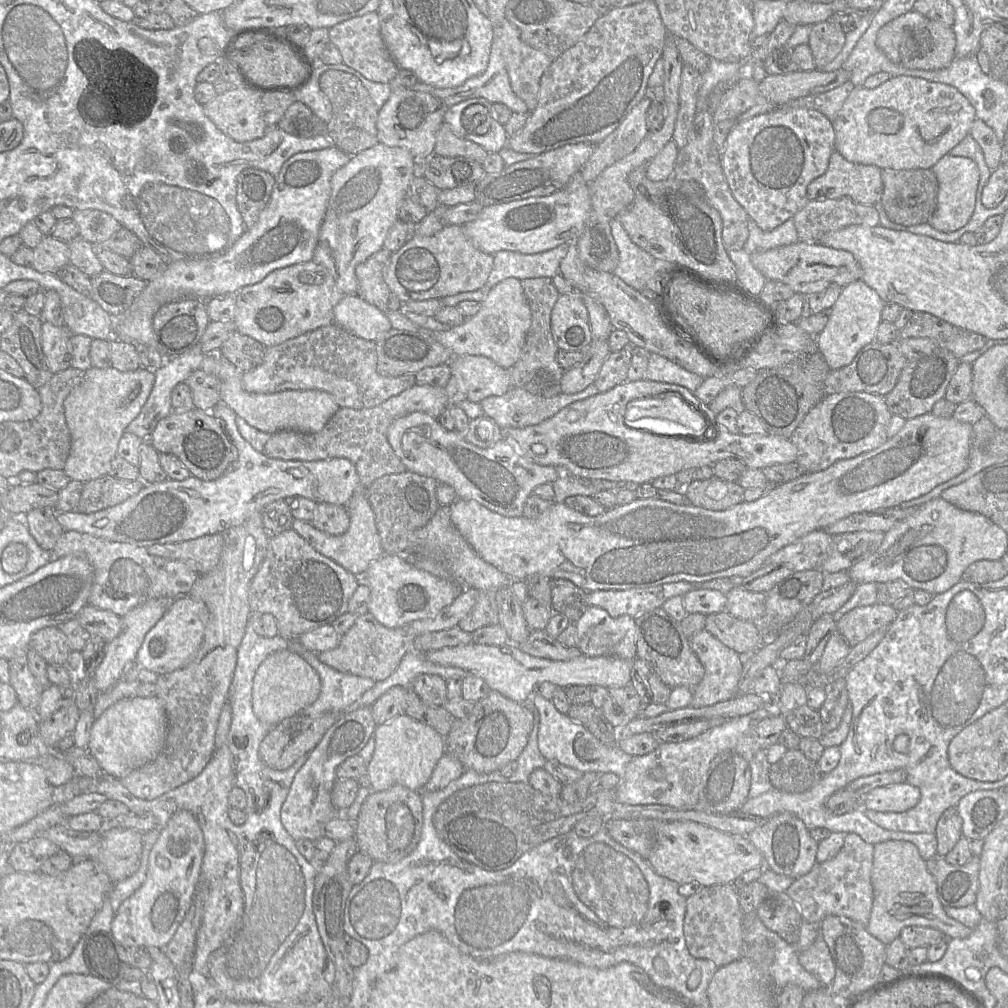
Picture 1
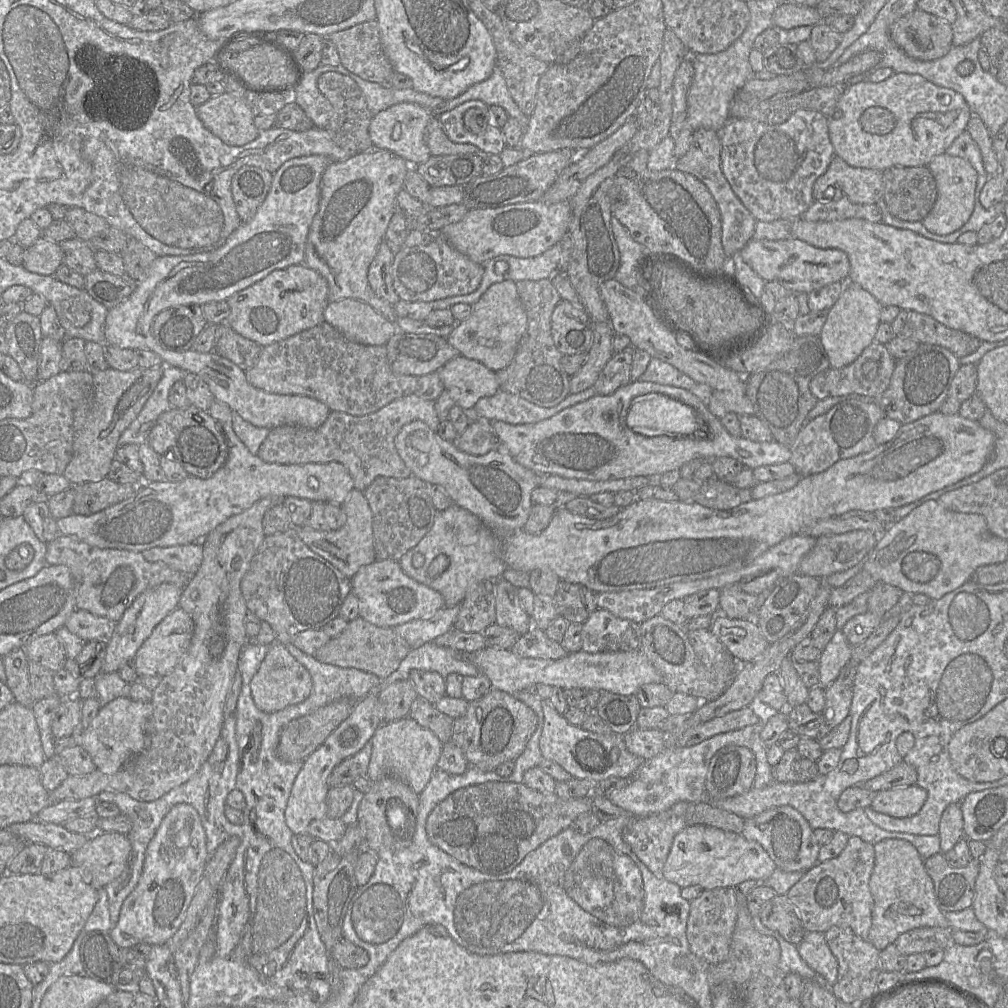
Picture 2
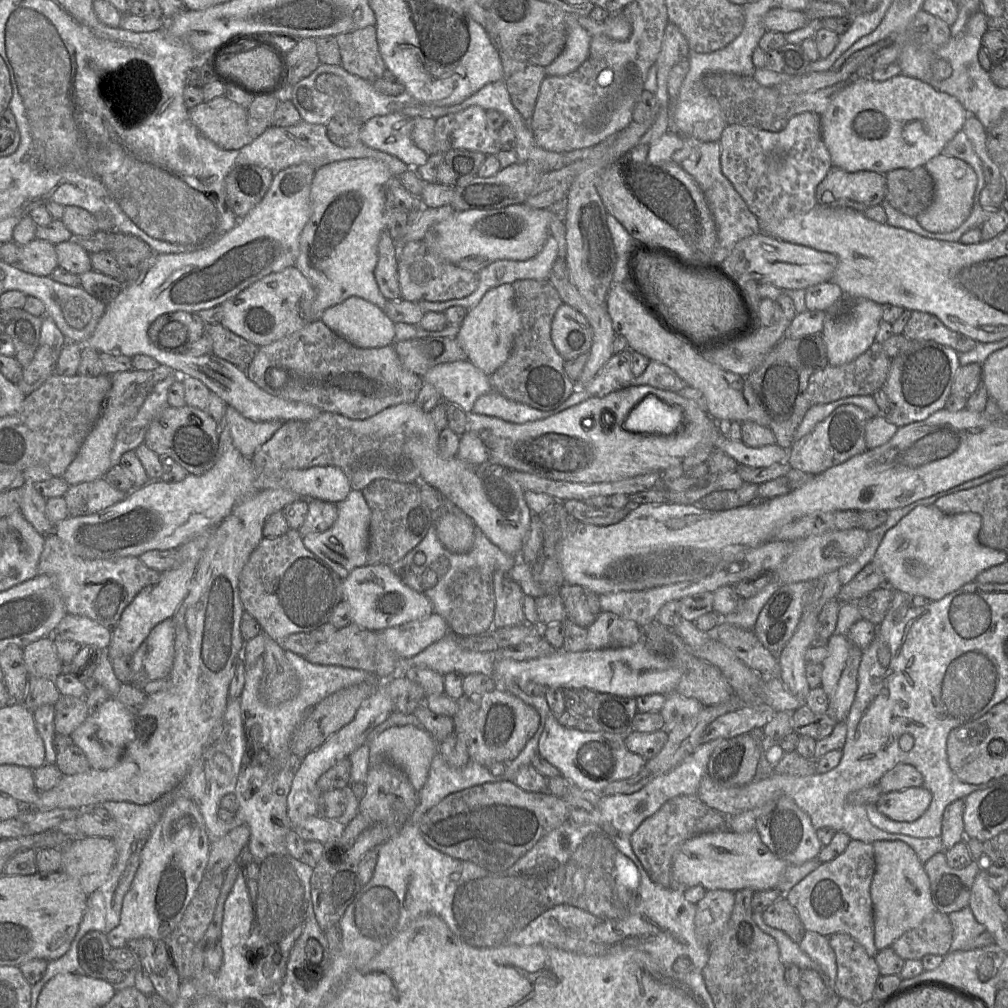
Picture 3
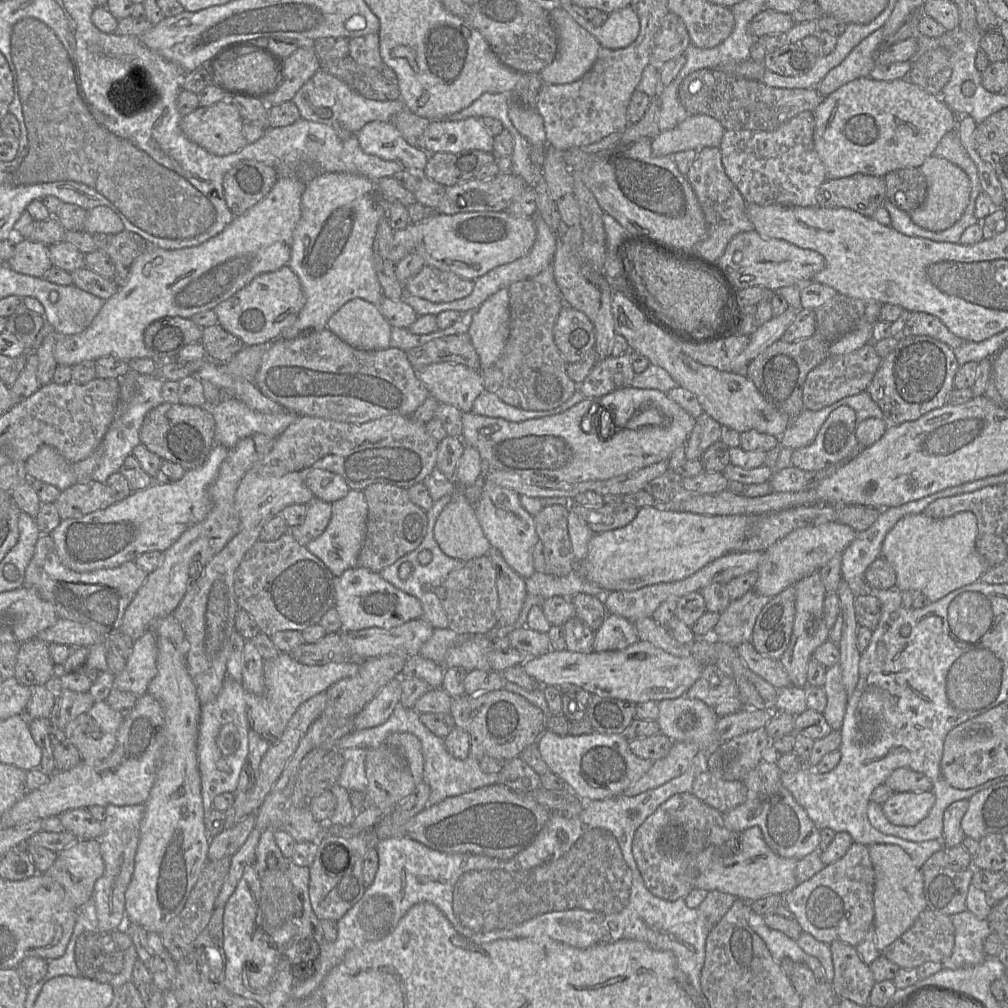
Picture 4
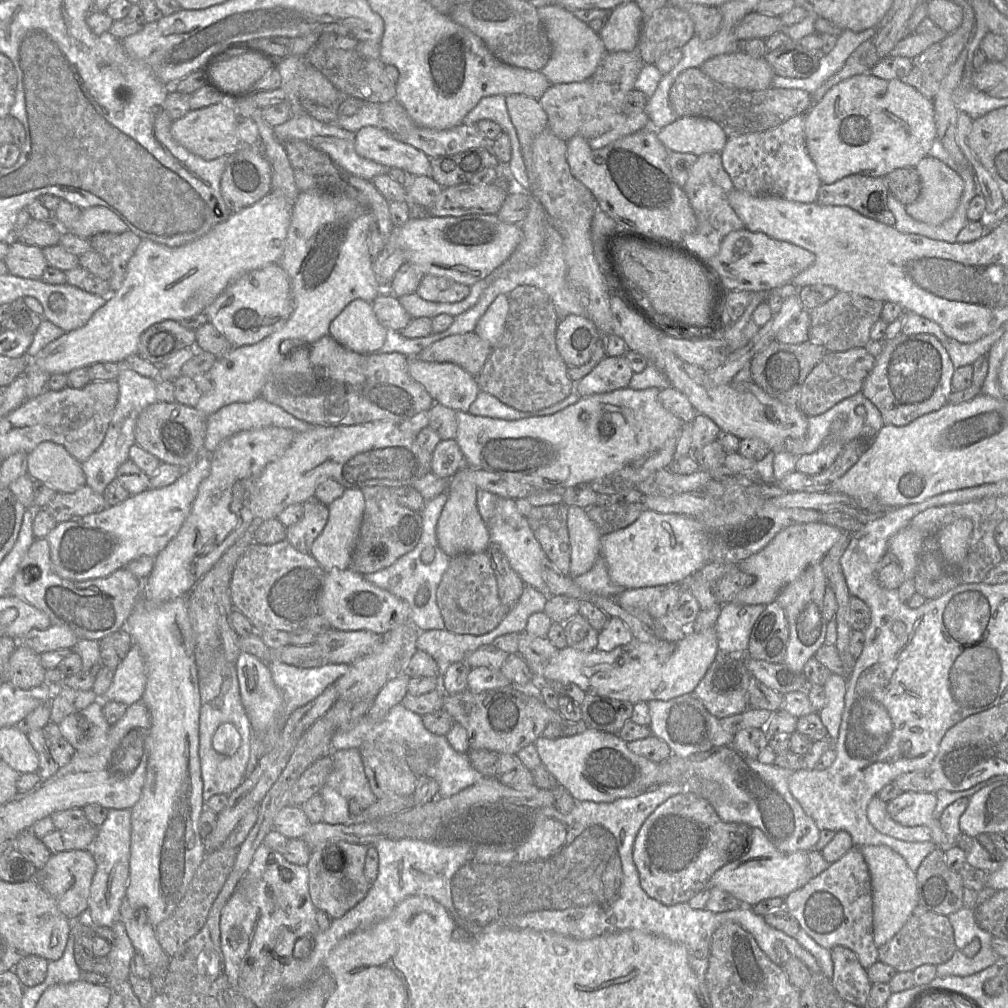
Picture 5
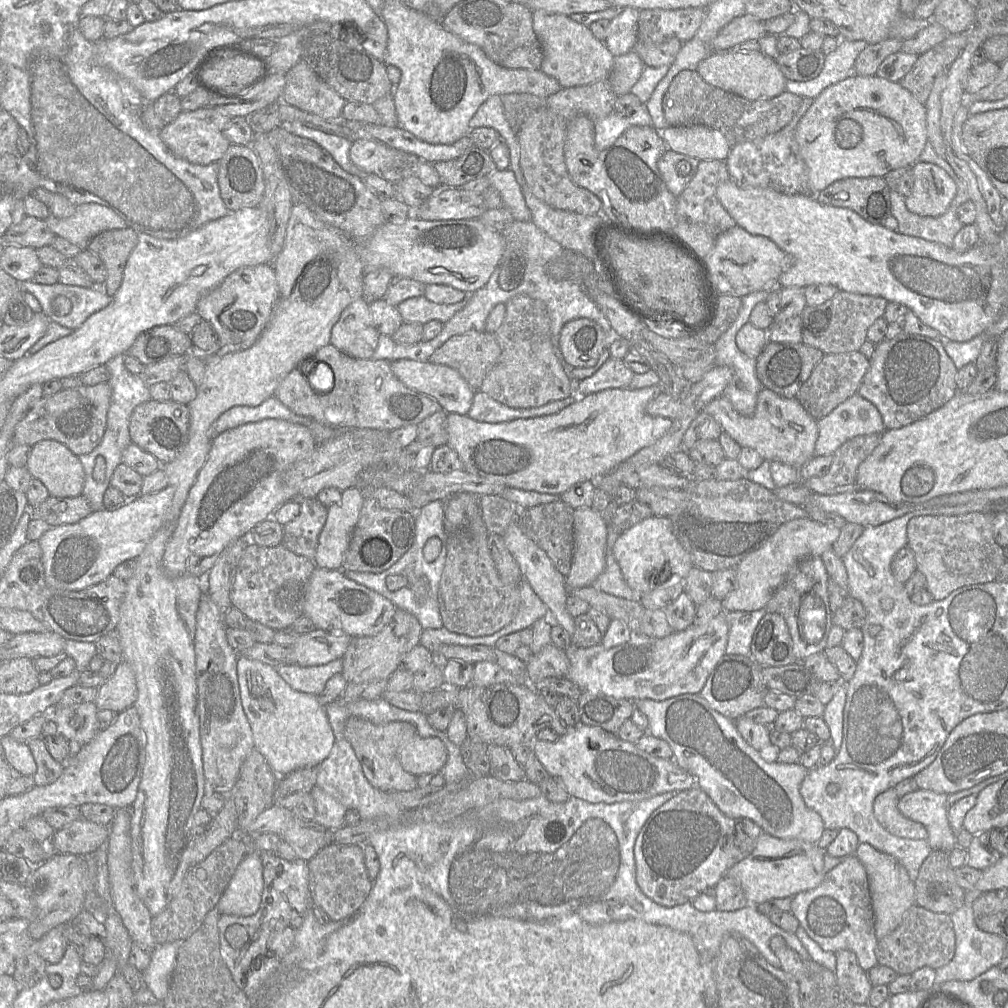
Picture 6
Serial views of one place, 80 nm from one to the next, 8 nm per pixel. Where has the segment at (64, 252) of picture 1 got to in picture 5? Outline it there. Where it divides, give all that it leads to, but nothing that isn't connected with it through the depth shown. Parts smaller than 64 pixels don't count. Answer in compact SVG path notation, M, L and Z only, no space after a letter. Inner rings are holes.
M17 240L9 241L9 250L3 262L10 274L29 279L41 279L48 267L42 248Z

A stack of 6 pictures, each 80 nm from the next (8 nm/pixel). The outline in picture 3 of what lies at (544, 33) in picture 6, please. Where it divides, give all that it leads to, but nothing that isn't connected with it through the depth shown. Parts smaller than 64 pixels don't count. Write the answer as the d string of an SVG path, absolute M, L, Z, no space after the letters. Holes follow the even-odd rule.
M567 13L567 40L561 54L545 67L546 76L565 76L575 71L588 57L591 35L578 23L577 15Z

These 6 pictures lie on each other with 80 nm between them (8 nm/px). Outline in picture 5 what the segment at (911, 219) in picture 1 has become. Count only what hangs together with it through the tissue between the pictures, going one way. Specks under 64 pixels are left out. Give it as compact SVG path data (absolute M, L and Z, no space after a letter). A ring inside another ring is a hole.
M904 167L884 177L889 192L903 205L913 203L921 192L921 180L916 167Z

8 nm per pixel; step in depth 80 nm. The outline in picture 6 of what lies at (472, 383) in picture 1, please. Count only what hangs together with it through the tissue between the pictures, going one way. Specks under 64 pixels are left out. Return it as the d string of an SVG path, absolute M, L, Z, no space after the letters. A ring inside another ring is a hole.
M409 359L392 361L391 370L405 386L431 396L447 413L468 414L476 391L471 388L457 370L446 365L434 364L430 361L419 362Z

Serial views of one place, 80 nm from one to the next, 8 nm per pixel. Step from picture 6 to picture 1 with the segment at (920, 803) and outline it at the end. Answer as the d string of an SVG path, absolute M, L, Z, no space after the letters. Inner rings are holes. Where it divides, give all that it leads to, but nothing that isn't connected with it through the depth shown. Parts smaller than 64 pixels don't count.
M904 782L871 790L861 797L861 807L877 812L906 812L915 807L920 798L920 789Z

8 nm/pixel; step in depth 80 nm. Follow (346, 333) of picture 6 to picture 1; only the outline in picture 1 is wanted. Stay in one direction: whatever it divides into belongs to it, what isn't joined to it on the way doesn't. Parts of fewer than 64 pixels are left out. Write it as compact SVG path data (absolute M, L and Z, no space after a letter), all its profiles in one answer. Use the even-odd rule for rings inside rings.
M346 295L334 308L334 323L348 332L375 342L392 325L382 311L358 295Z

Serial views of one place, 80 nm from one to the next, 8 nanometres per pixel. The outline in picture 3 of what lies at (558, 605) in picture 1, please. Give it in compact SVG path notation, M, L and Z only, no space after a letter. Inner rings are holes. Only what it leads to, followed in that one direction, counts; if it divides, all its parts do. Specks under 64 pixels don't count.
M564 583L558 595L564 604L565 622L572 622L587 628L602 611L599 595L581 585Z

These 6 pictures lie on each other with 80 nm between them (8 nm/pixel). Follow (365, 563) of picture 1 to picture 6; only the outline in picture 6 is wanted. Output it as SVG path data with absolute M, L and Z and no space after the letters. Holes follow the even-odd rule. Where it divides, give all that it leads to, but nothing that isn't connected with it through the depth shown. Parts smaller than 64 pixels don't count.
M359 488L342 491L341 500L330 505L326 523L319 535L314 562L316 567L342 570L342 561L357 524L363 497Z

